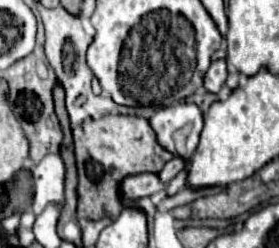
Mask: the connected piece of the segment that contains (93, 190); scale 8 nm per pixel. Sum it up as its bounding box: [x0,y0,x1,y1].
[73,115,173,219]

